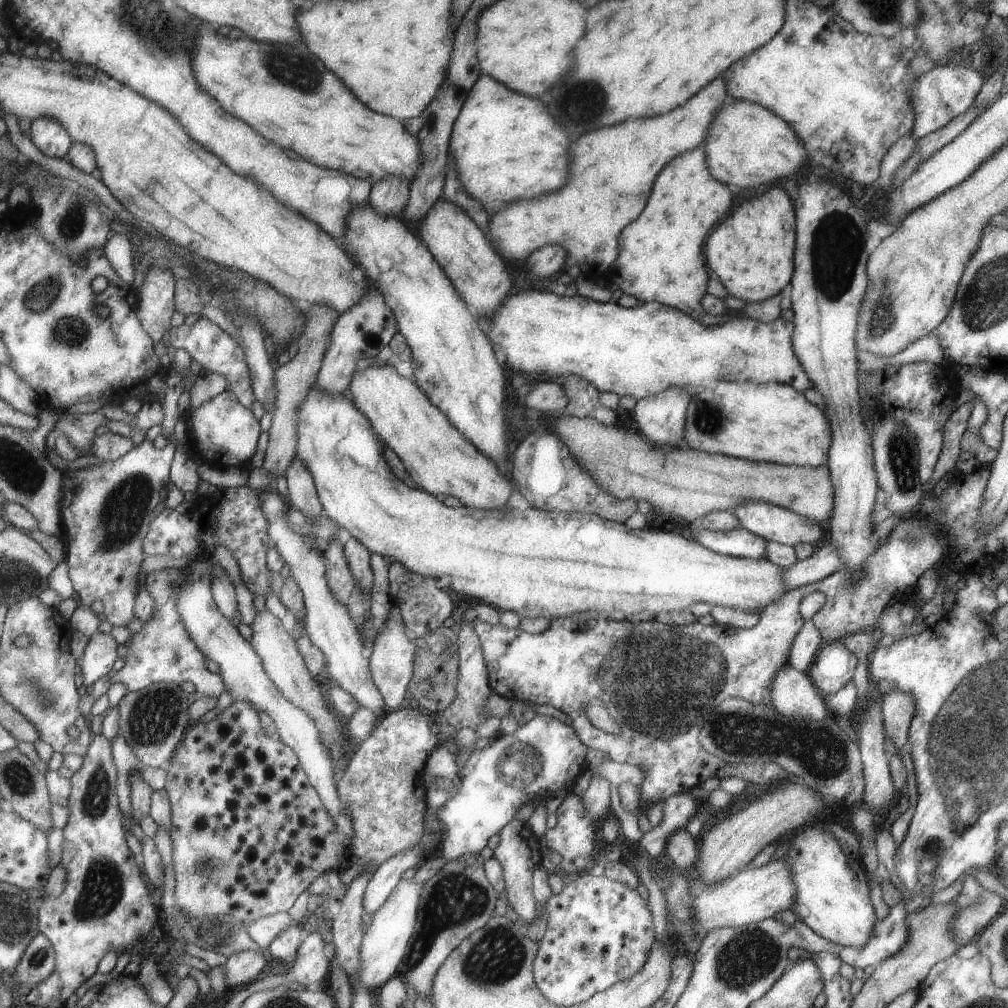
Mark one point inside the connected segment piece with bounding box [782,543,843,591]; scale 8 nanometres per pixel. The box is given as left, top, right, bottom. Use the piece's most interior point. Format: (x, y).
(825, 561)

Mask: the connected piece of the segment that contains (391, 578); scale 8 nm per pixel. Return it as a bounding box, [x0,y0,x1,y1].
[388,561,453,638]

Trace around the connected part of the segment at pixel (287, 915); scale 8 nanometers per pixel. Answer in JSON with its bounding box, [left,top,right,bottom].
[247,912,302,950]

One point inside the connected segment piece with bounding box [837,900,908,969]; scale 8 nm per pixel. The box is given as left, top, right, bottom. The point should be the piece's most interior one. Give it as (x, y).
(889, 934)

